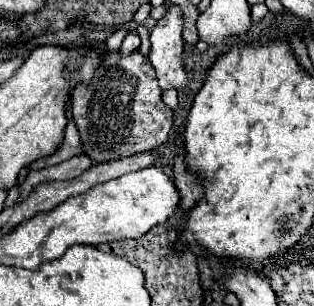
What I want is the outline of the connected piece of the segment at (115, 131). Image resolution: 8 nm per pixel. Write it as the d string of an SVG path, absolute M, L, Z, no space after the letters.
M105 51L93 79L89 83L75 85L71 107L81 133L83 151L93 163L151 151L167 141L173 125L173 111L163 103L157 77L139 51L129 55L121 51Z

